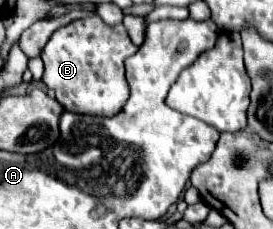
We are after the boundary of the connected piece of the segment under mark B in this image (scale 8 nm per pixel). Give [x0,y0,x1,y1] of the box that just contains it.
[41,17,137,117]

